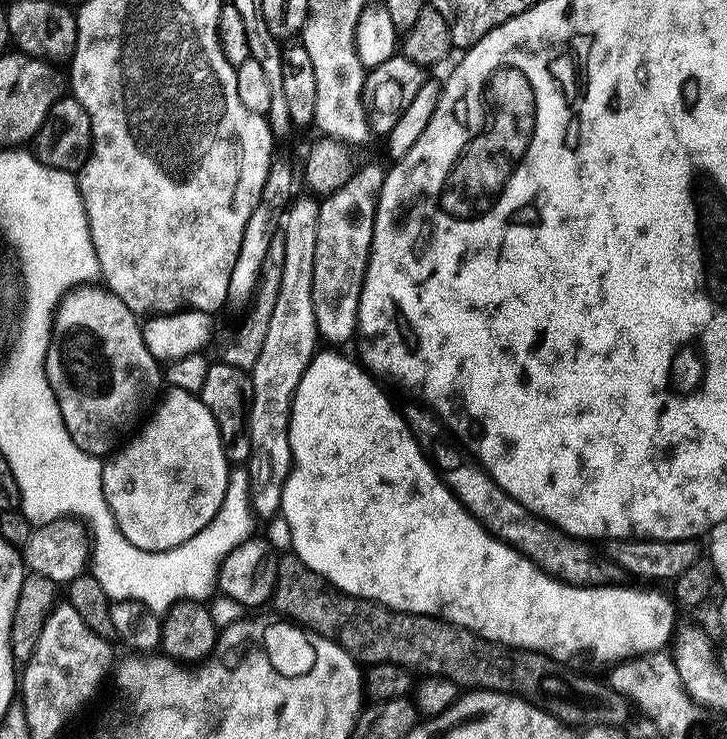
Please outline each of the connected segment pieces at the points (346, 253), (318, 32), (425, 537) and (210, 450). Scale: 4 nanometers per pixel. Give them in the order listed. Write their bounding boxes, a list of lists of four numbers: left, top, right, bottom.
[[312,167,386,346],[298,17,370,143],[280,350,672,666],[102,388,230,552]]

